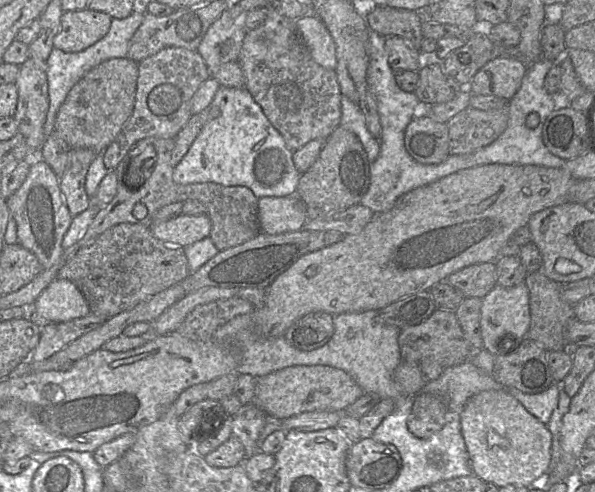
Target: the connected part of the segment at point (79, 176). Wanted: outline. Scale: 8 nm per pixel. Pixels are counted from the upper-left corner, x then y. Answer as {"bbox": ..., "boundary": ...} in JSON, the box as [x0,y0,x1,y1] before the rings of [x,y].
{"bbox":[59,148,97,217],"boundary":[[[71,148],[67,169],[59,177],[62,196],[73,217],[91,205],[91,198],[85,191],[85,181],[89,167],[97,155],[90,149]]]}

